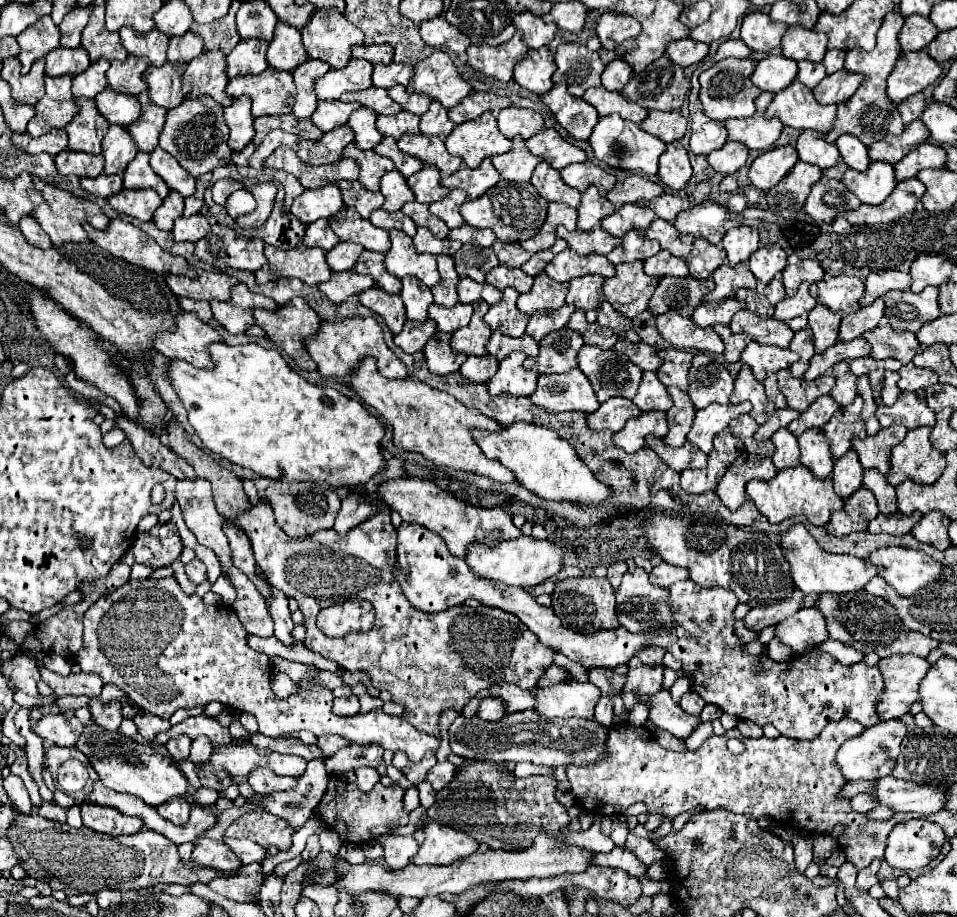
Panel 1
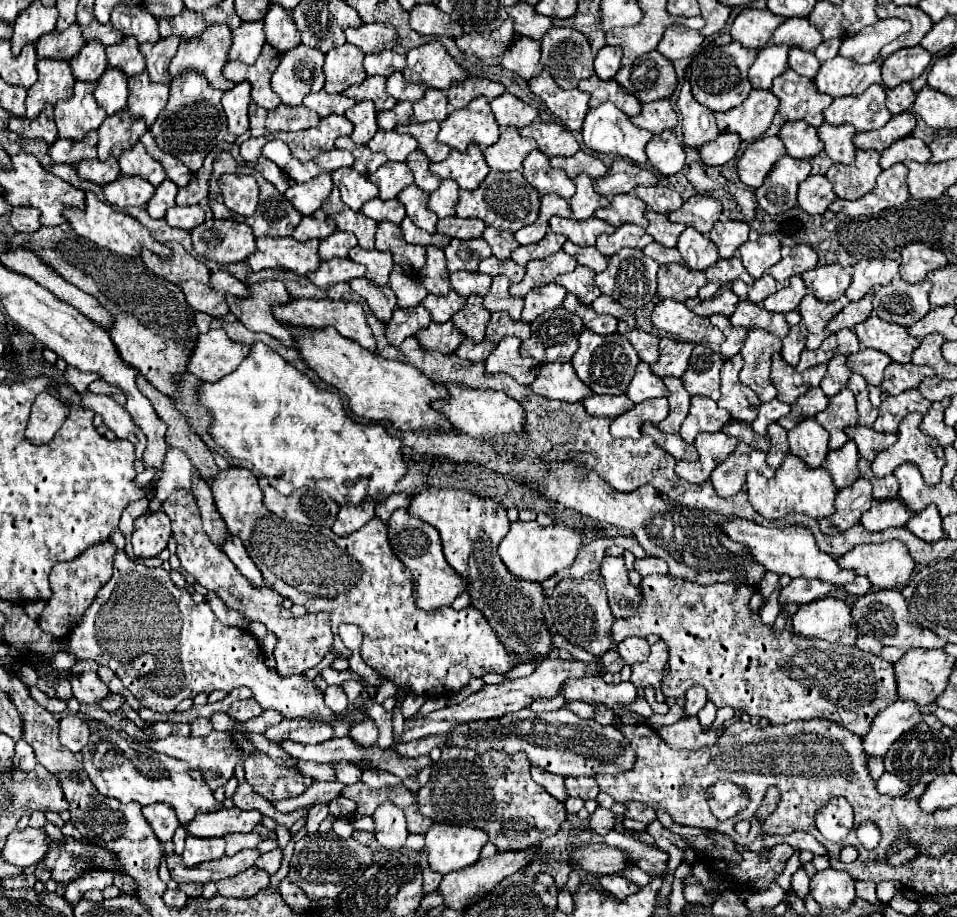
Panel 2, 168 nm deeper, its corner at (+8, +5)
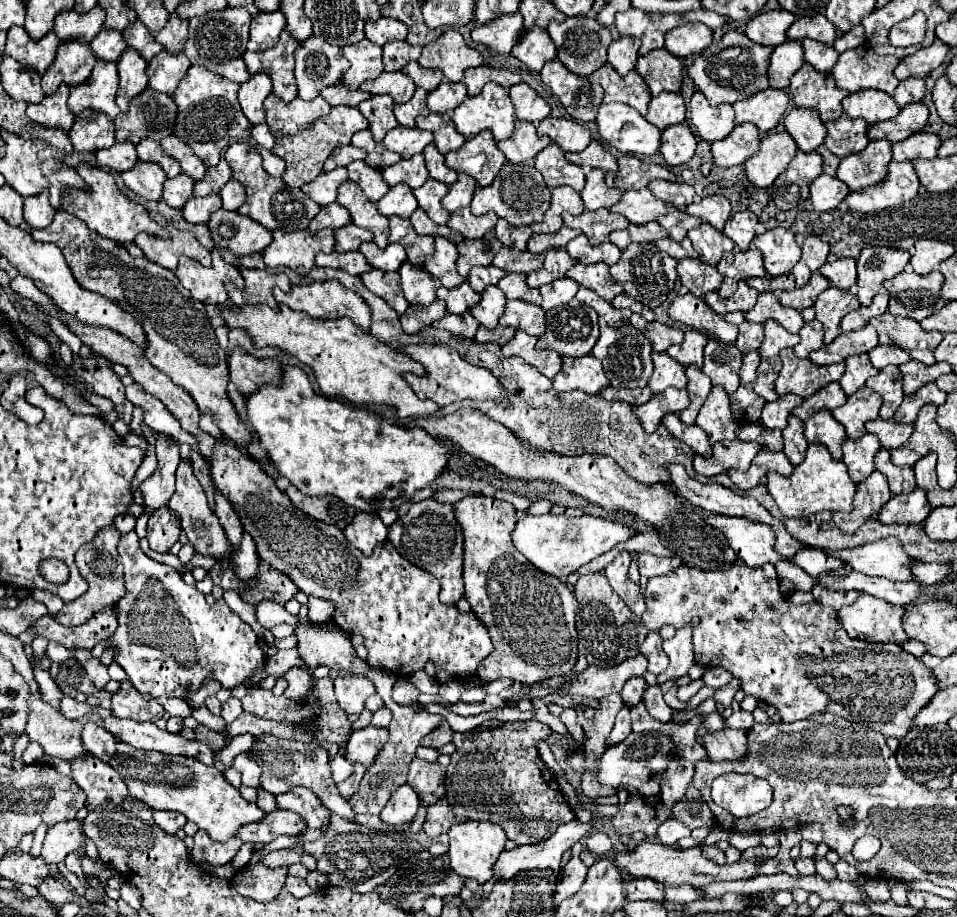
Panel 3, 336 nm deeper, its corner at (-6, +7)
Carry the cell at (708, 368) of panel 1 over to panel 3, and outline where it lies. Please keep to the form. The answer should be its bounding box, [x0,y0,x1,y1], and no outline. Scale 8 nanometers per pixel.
[702,339,742,395]

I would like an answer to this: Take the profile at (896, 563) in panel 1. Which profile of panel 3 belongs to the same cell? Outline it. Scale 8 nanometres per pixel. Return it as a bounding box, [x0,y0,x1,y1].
[830,537,912,581]

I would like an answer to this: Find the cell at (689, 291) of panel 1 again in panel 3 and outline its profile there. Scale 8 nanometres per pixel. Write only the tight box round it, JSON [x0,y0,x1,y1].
[678,259,722,297]

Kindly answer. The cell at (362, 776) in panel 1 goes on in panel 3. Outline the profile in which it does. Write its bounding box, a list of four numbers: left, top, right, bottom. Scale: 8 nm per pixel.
[330,753,354,783]

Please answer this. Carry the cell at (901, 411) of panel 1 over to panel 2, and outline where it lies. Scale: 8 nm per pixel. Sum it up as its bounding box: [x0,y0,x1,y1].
[872,389,930,433]

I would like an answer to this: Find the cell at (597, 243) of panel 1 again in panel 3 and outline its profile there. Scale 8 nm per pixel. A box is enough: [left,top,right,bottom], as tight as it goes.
[564,209,630,245]

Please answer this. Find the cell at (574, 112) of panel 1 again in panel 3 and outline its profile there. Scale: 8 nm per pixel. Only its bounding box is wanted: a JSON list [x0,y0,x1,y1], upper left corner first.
[540,59,604,123]

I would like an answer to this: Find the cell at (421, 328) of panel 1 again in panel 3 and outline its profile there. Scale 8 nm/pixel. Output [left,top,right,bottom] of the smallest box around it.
[400,299,446,333]

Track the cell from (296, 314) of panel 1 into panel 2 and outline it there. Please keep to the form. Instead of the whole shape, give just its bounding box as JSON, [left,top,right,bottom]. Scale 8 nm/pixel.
[226,279,292,347]

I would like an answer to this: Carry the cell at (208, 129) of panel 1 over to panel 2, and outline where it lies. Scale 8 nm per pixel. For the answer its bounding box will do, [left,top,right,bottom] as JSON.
[150,71,236,171]

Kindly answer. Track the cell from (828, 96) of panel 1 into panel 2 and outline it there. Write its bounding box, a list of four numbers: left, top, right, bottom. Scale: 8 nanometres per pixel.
[814,55,882,97]

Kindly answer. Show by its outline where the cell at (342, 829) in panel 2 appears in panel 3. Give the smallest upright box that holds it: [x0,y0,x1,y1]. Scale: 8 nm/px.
[252,737,354,821]

